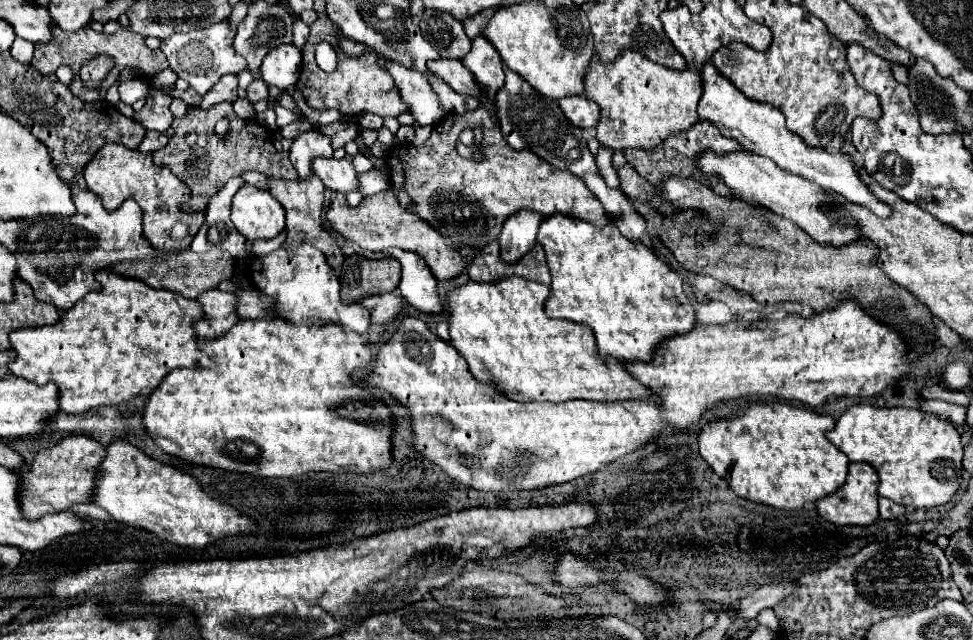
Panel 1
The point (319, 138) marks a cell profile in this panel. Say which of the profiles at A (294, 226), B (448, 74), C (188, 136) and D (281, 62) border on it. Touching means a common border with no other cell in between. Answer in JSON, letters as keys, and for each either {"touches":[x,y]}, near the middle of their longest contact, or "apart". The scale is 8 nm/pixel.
{"A":{"touches":[307,176]},"B":"apart","C":{"touches":[292,164]},"D":"apart"}

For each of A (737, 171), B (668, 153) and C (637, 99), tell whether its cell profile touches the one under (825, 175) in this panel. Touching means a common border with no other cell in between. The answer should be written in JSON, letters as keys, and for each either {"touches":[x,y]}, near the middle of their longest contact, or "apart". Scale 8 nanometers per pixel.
{"A":{"touches":[792,173]},"B":{"touches":[721,133]},"C":{"touches":[701,93]}}

